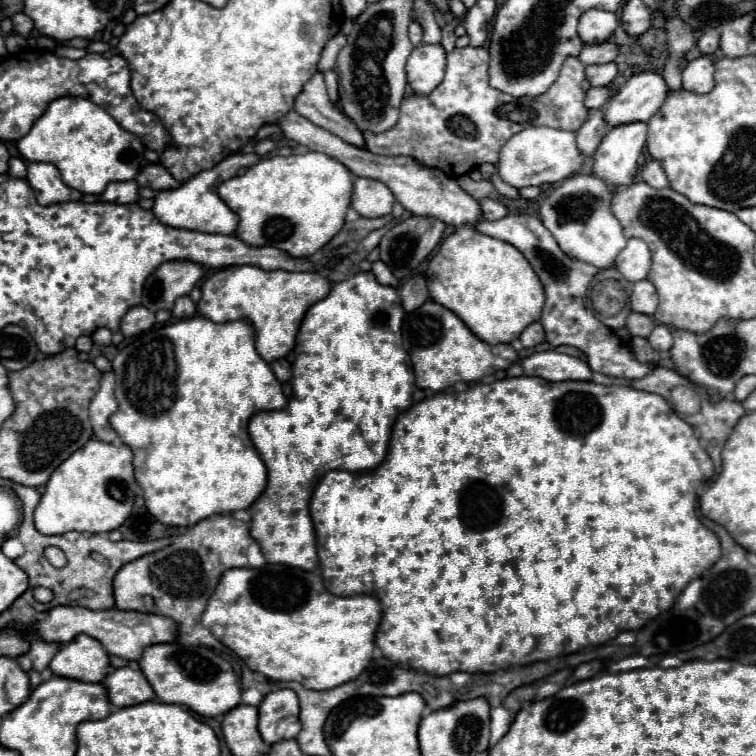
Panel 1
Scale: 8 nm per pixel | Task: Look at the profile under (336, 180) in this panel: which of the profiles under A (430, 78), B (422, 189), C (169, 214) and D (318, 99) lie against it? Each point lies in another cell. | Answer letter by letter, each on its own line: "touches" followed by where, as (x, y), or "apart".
A: apart
B: touches (332, 158)
C: touches (226, 203)
D: apart

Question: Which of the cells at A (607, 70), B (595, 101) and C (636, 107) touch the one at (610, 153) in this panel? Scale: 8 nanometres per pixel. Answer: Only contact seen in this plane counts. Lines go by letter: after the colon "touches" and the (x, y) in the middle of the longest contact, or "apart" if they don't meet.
A: apart
B: apart
C: touches (629, 122)

